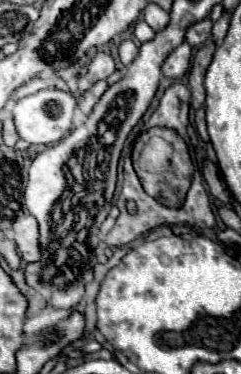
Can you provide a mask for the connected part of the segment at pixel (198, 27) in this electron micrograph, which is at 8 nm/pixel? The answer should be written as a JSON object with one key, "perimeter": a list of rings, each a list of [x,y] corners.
{"perimeter":[[[209,18],[193,24],[193,26],[187,30],[187,44],[189,44],[189,46],[195,46],[195,48],[203,46],[203,44],[209,40],[209,36],[211,36],[211,26],[213,26],[213,22],[211,22]]]}

